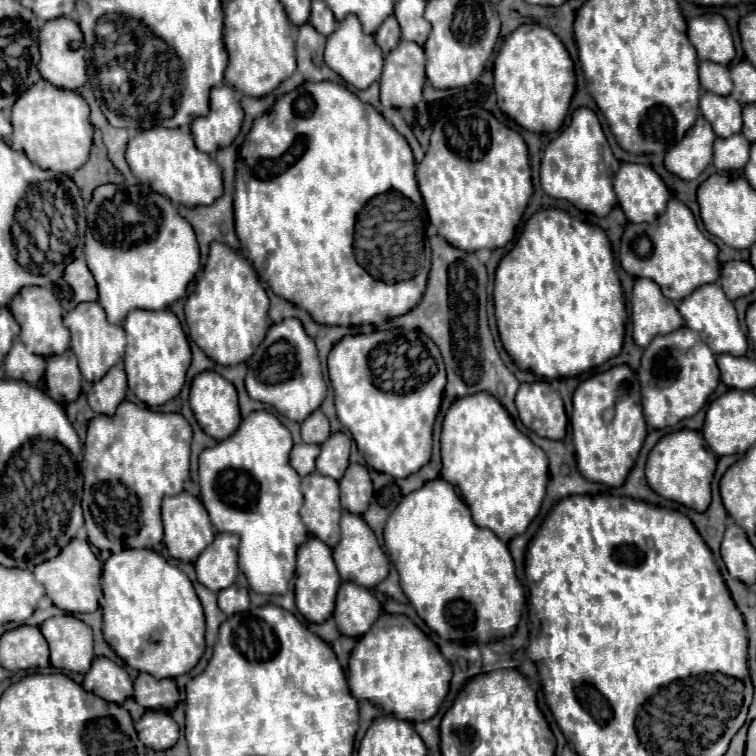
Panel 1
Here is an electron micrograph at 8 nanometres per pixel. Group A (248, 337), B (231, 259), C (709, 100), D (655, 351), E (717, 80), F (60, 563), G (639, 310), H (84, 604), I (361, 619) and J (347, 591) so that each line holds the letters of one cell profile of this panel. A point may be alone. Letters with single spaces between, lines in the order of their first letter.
A B
C
D
E
F H
G
I J

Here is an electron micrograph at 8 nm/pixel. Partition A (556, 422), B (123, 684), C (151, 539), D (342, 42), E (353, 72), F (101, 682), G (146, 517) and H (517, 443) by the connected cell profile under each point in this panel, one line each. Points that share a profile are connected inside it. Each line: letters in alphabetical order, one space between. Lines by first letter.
A
B F
C G
D E
H

